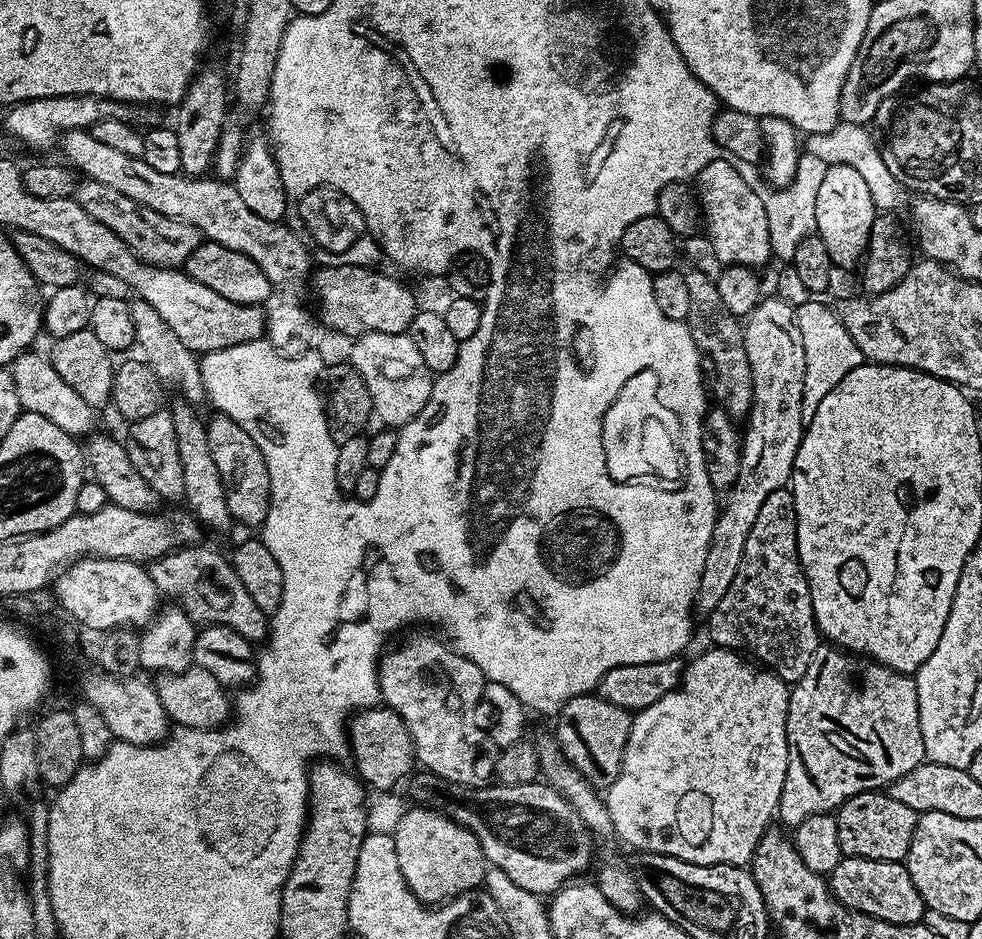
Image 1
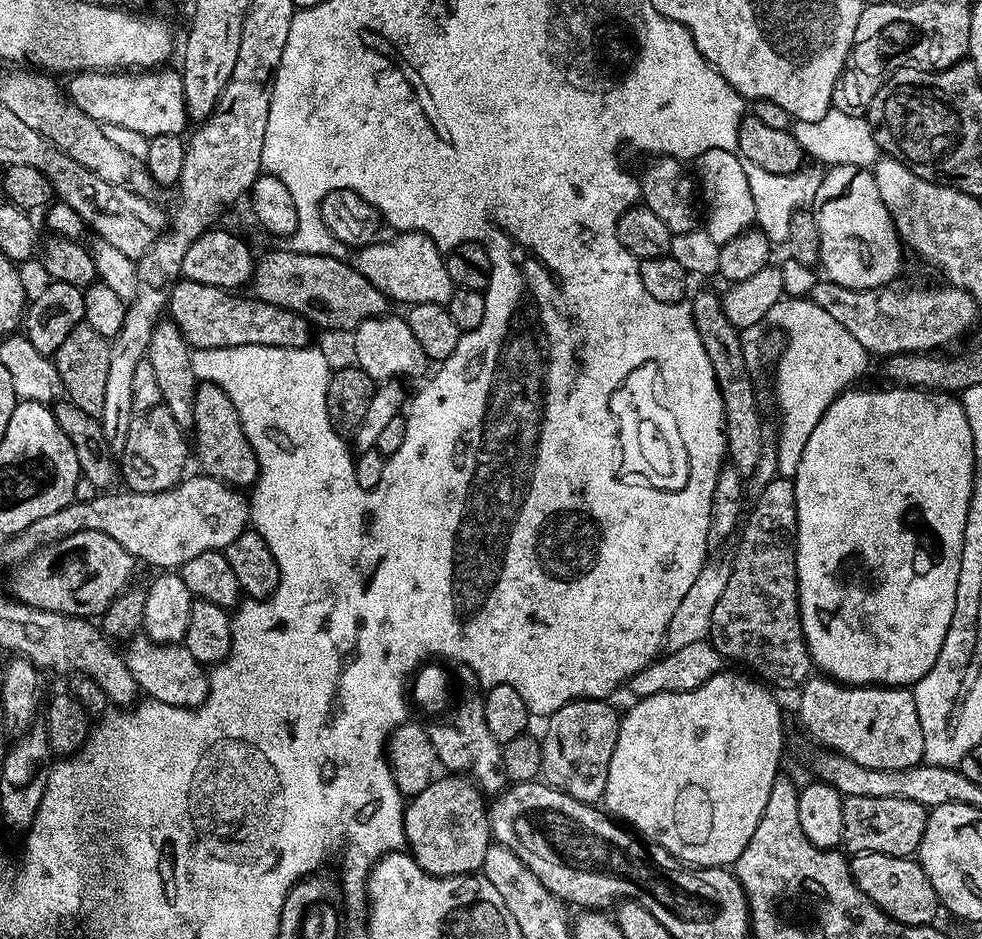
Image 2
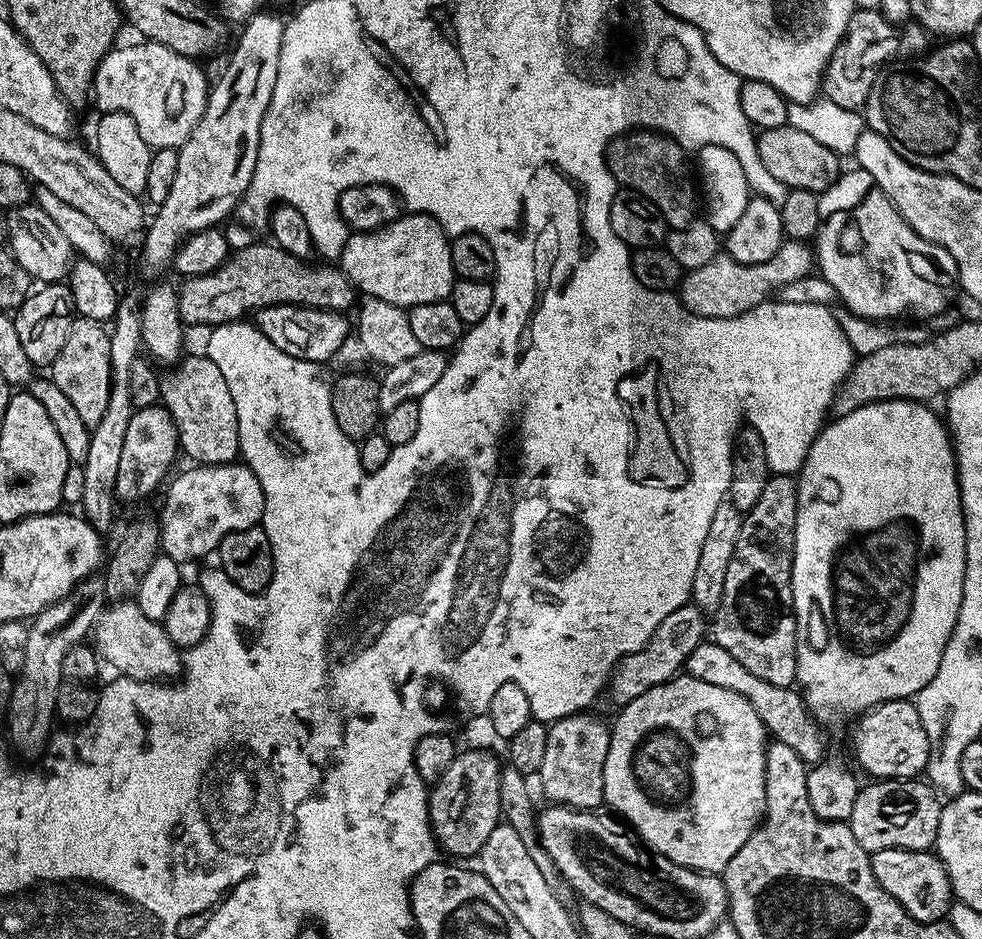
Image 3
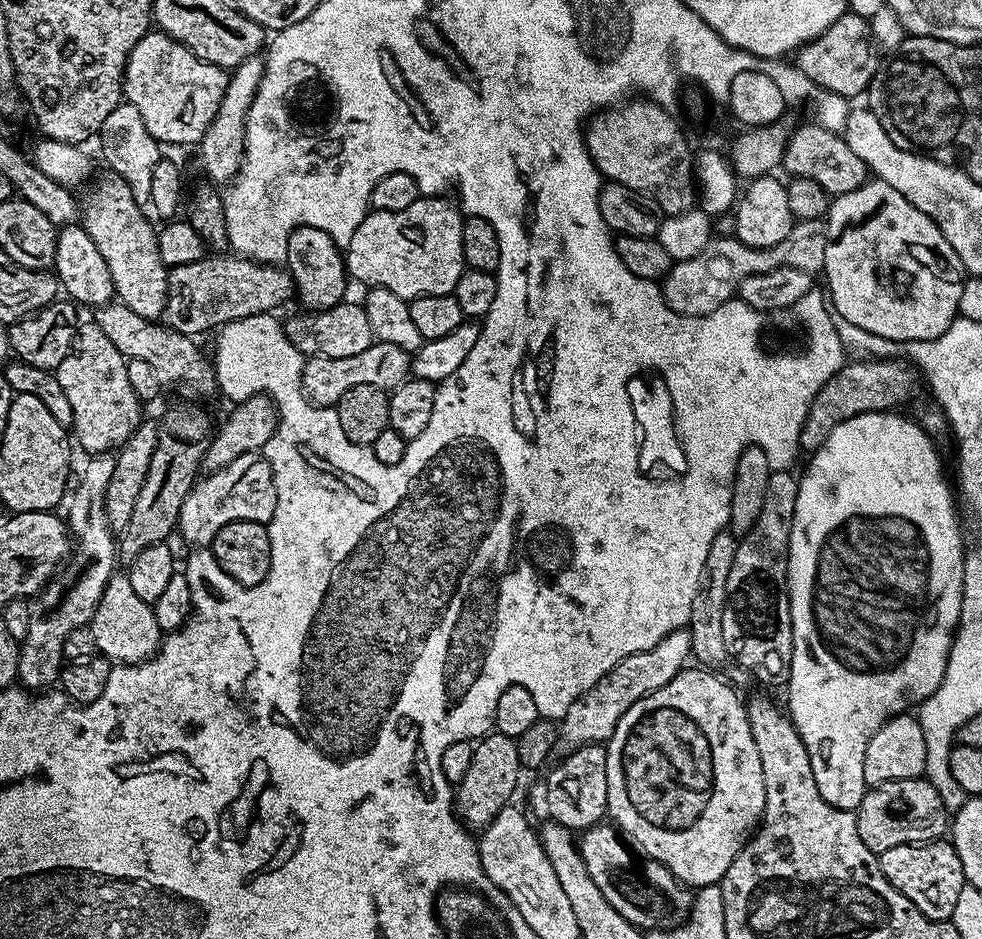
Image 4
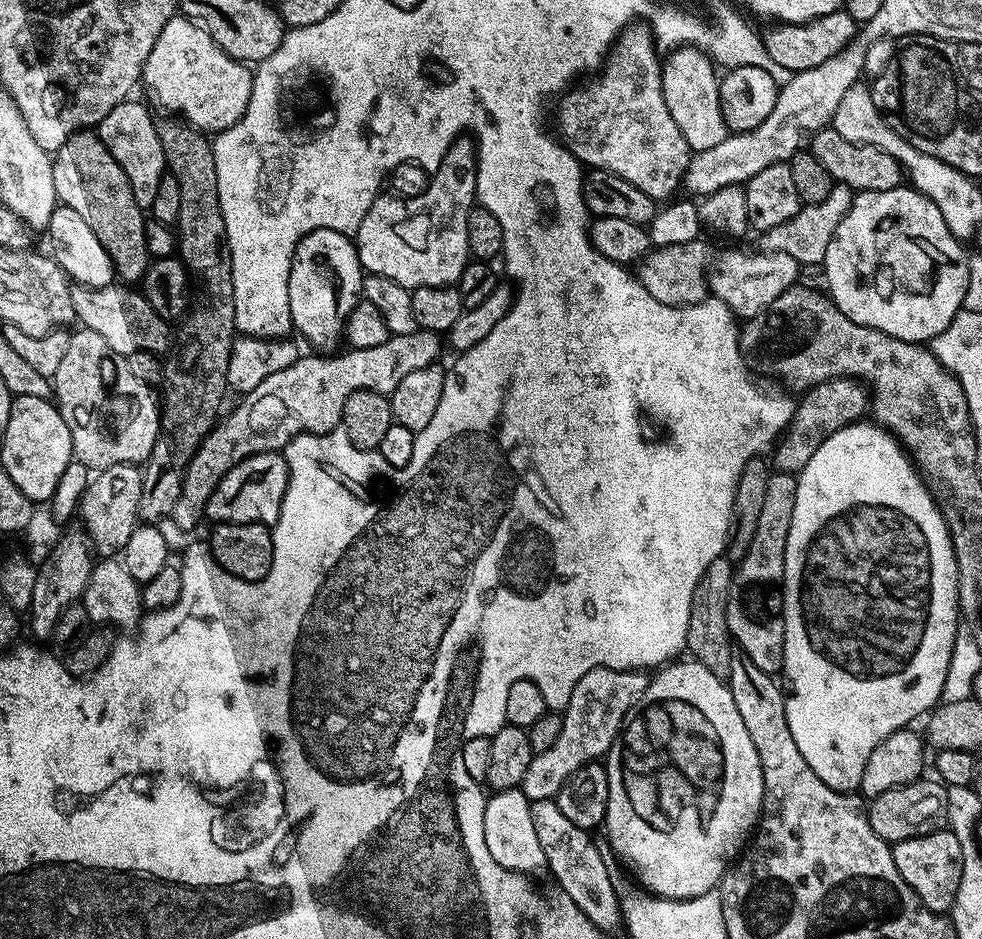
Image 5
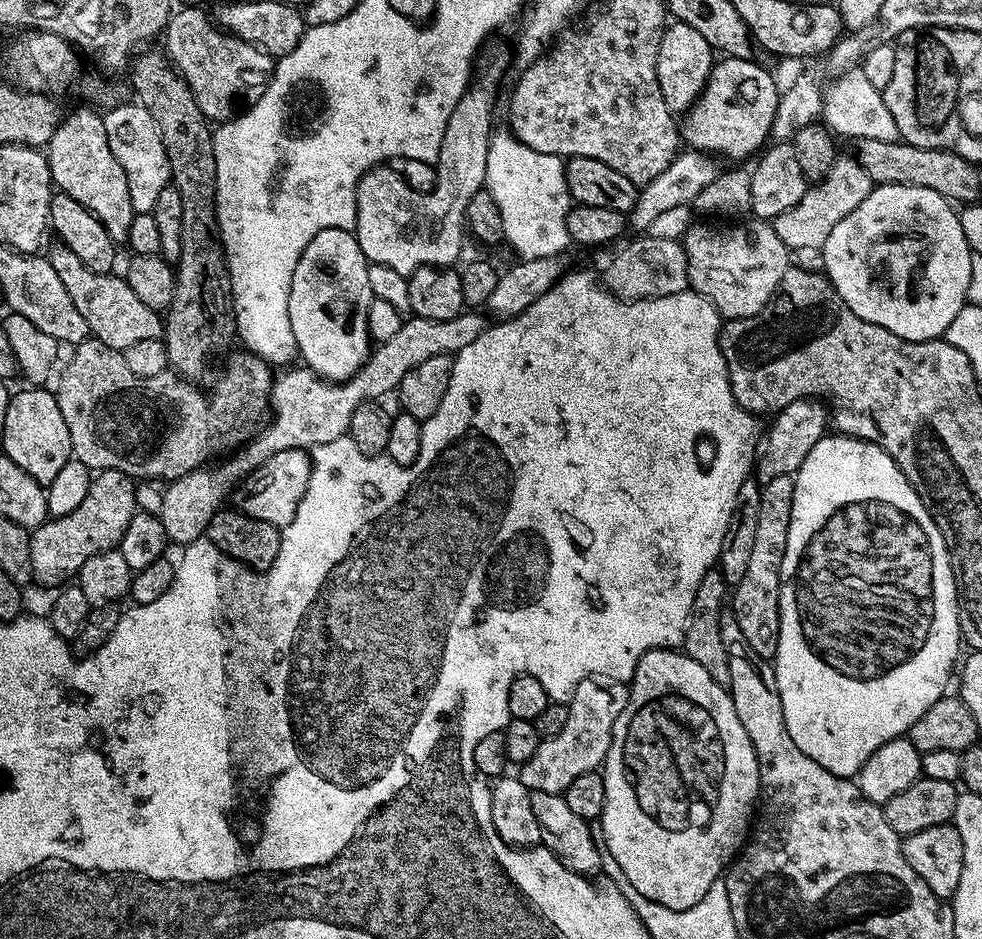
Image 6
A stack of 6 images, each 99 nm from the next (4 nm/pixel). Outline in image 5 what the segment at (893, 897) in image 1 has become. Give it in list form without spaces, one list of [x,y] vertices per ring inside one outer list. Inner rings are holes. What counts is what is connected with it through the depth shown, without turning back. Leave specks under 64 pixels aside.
[[[952,831],[931,832],[925,836],[898,842],[892,845],[892,857],[902,878],[930,911],[944,914],[951,909],[952,903],[956,901],[964,869],[962,842]]]

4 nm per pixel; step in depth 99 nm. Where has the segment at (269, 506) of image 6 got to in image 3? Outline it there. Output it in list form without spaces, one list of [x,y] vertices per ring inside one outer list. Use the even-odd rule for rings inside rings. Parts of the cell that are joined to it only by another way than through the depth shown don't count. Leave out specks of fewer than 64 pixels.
[[[243,462],[214,464],[211,466],[188,466],[181,476],[173,475],[167,485],[168,493],[164,496],[164,505],[160,508],[160,547],[163,555],[181,562],[196,560],[199,556],[208,556],[219,549],[222,538],[234,530],[255,528],[266,515],[264,495],[260,479]]]

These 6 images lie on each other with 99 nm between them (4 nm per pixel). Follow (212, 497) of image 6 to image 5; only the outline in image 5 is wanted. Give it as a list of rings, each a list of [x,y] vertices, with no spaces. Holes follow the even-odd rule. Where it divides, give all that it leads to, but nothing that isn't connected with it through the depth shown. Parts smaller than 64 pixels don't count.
[[[417,330],[411,332],[410,334],[402,334],[401,336],[389,335],[386,342],[382,342],[382,346],[369,346],[367,350],[362,350],[361,348],[354,348],[351,350],[344,350],[341,356],[332,356],[336,354],[312,354],[316,356],[304,356],[304,354],[297,355],[295,362],[292,363],[289,368],[283,368],[278,370],[274,374],[270,374],[266,378],[257,380],[256,385],[253,388],[247,389],[243,393],[244,401],[233,410],[232,413],[225,415],[223,419],[217,423],[216,427],[213,428],[210,435],[202,441],[200,444],[200,449],[194,454],[194,458],[190,462],[190,466],[186,470],[186,478],[182,482],[182,494],[178,494],[178,502],[174,506],[170,520],[171,523],[174,522],[182,531],[188,532],[196,523],[201,519],[205,519],[206,513],[208,511],[208,499],[210,494],[214,494],[214,490],[218,486],[218,482],[222,482],[222,478],[234,467],[238,466],[238,462],[242,462],[246,458],[250,458],[254,454],[262,454],[263,452],[280,452],[288,443],[294,439],[295,436],[301,436],[304,432],[330,432],[334,428],[341,427],[342,417],[344,414],[344,407],[346,406],[346,398],[350,398],[350,394],[354,394],[358,390],[374,390],[375,392],[383,392],[385,394],[391,394],[398,382],[402,381],[402,378],[406,377],[408,374],[413,373],[414,370],[419,370],[423,367],[428,367],[431,364],[437,363],[441,358],[440,356],[440,340],[441,337],[434,332],[426,332],[423,330]]]

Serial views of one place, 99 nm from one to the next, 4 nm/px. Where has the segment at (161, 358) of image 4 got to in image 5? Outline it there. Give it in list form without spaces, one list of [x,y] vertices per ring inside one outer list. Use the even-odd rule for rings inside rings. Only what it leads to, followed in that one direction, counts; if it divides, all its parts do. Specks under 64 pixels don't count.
[[[116,282],[104,288],[87,288],[84,284],[76,284],[72,288],[72,305],[76,320],[83,327],[94,330],[94,334],[99,334],[119,356],[126,358],[135,352],[167,353],[174,340],[173,333],[172,336],[168,333],[169,321],[163,320],[152,309],[143,294],[139,291],[131,292],[128,288],[131,287],[121,286]]]

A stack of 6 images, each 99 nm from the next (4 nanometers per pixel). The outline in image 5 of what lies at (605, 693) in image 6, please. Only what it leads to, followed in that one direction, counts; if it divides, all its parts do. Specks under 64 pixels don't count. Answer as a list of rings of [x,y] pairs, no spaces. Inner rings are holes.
[[[595,668],[590,670],[590,674],[582,674],[582,678],[578,678],[578,682],[570,694],[567,708],[563,709],[564,721],[562,722],[562,734],[558,734],[558,742],[554,742],[554,746],[550,746],[550,750],[535,753],[526,774],[522,778],[519,789],[526,794],[526,798],[531,801],[553,799],[560,793],[564,783],[579,768],[607,757],[612,743],[616,741],[616,736],[624,727],[624,721],[628,719],[628,713],[636,707],[640,695],[646,690],[649,679],[650,676],[647,671],[631,668],[623,668],[622,670]]]

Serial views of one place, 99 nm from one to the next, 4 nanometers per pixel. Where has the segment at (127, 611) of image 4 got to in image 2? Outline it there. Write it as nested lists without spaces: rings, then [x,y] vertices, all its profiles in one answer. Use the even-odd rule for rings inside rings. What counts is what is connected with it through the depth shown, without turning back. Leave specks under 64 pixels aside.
[[[137,634],[127,641],[122,655],[130,674],[134,674],[137,689],[147,699],[166,702],[179,708],[196,708],[208,696],[208,672],[190,654],[190,650],[179,644],[155,644],[149,636]]]

